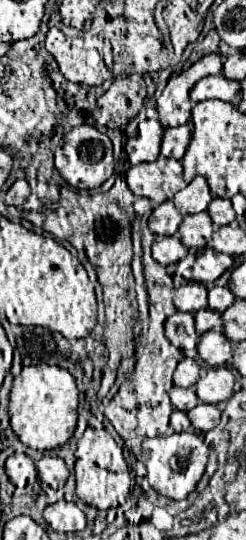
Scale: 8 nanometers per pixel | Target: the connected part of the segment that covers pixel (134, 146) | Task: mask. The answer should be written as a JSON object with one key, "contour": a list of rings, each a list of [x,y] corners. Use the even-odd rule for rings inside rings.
{"contour":[[[159,120],[139,122],[137,136],[129,138],[125,144],[125,150],[129,154],[129,162],[135,166],[141,162],[157,160],[161,138],[163,138],[163,126],[159,124]]]}

